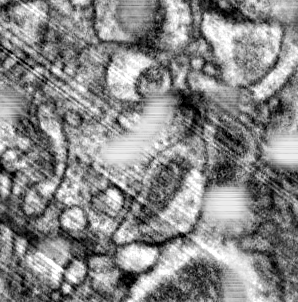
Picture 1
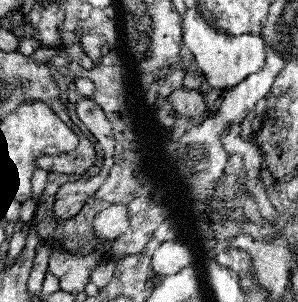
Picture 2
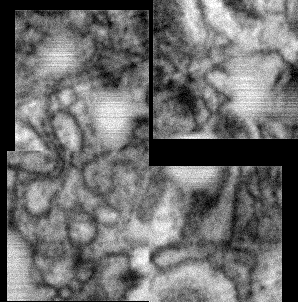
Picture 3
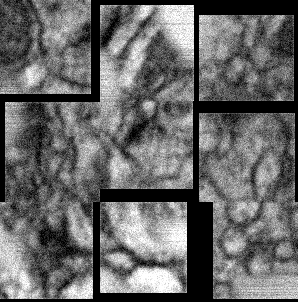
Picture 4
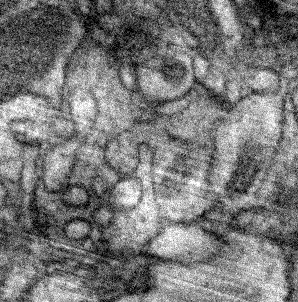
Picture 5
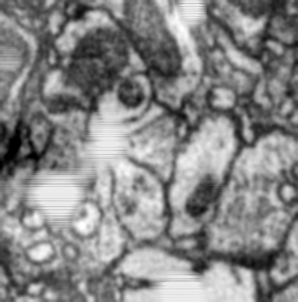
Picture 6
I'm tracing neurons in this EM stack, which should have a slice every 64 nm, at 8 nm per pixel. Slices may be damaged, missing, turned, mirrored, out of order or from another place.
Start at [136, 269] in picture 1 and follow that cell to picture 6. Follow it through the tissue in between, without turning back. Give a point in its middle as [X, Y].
[151, 264]

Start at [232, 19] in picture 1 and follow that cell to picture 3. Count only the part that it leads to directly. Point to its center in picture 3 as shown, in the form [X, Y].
[251, 36]

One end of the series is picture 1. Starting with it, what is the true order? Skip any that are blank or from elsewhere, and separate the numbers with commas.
1, 2, 3, 4, 5, 6

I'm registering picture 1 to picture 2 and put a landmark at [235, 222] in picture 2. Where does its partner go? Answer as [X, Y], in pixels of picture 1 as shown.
[264, 209]

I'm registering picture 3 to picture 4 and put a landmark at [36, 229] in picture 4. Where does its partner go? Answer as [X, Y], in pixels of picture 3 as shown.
[261, 226]

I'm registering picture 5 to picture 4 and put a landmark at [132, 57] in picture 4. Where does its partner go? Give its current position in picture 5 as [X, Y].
[222, 3]

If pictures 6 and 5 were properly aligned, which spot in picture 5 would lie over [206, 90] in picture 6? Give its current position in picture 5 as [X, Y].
[249, 73]

